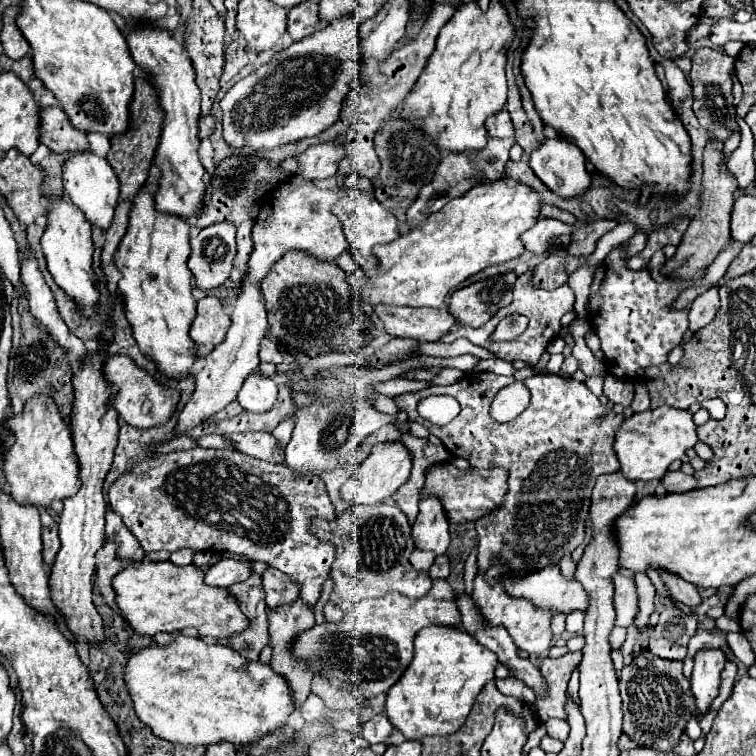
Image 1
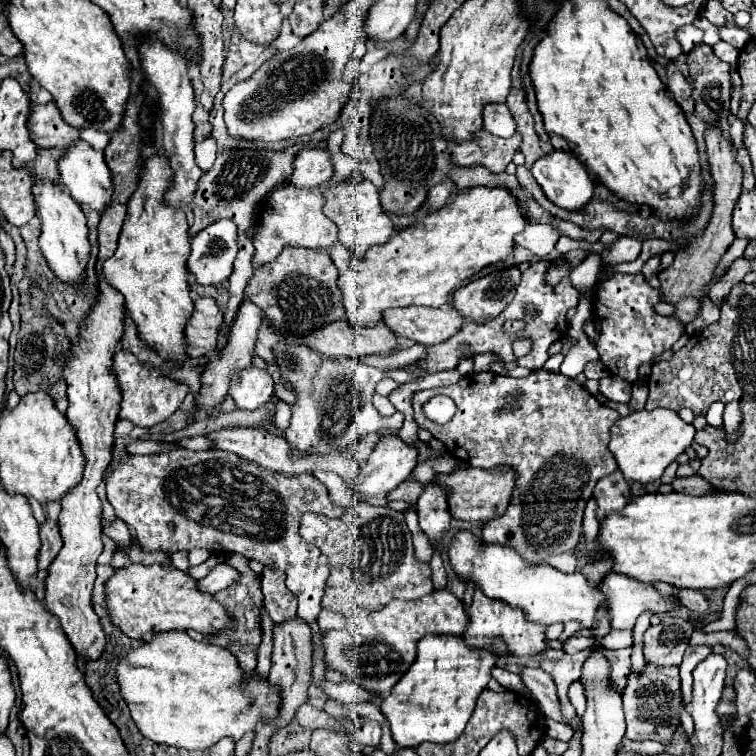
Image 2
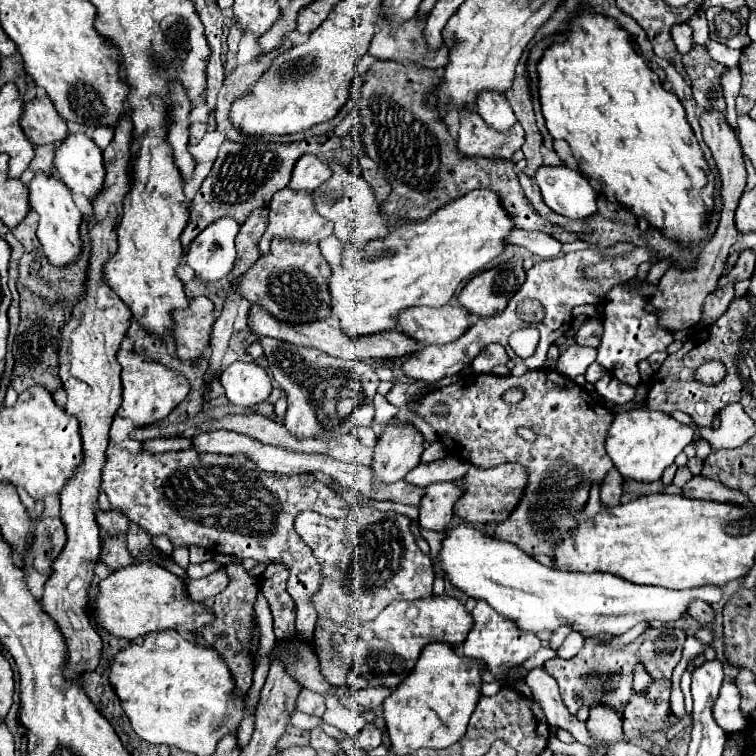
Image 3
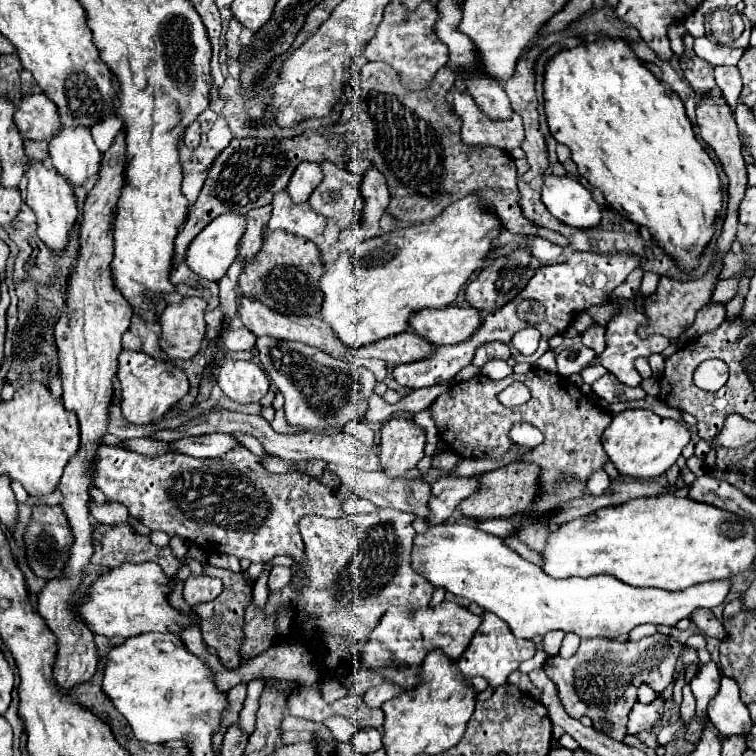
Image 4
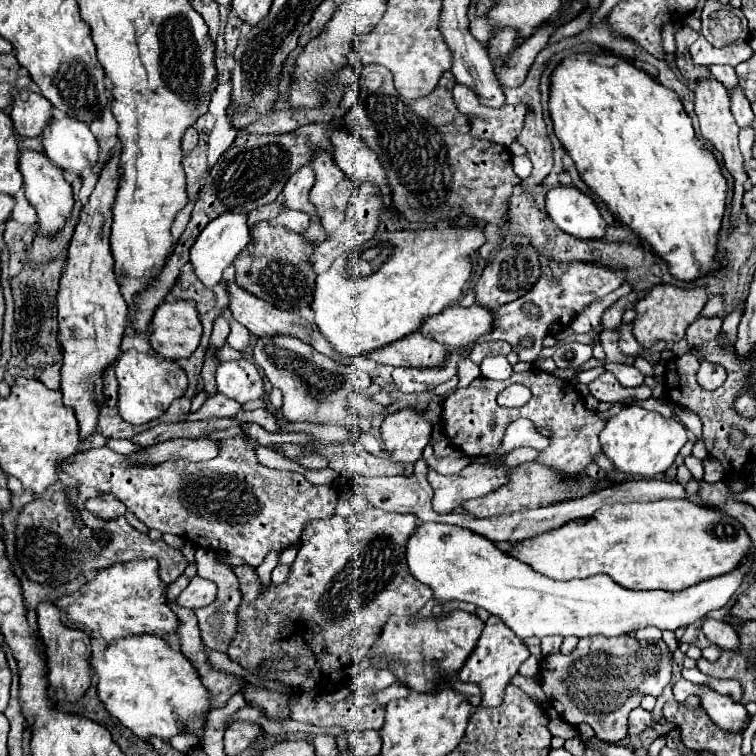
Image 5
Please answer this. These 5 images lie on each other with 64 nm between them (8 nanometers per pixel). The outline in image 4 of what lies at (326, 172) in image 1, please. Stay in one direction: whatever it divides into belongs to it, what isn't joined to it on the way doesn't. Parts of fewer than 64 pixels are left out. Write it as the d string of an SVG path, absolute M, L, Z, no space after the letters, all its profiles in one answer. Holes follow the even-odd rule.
M300 162L296 166L286 190L294 202L304 202L304 200L308 200L308 196L320 184L322 178L324 178L324 172L320 172L318 162Z

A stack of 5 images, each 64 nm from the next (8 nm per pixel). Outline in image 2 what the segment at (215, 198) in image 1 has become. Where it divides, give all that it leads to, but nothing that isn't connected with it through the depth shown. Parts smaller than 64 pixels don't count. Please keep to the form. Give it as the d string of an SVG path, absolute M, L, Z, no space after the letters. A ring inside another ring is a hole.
M327 141L308 142L304 144L296 144L288 150L282 152L274 152L274 150L256 150L256 148L234 148L234 150L224 150L218 154L214 166L200 178L198 184L198 192L194 198L194 226L190 226L190 234L196 234L200 230L204 230L208 224L214 224L220 218L230 218L234 220L234 224L238 226L238 256L234 260L234 272L228 278L230 282L230 300L228 300L228 310L226 310L226 328L222 330L222 334L226 334L228 326L232 324L238 304L244 298L244 288L254 272L252 268L252 256L254 256L254 246L252 246L252 238L248 236L248 230L254 226L256 218L258 218L258 206L262 204L264 198L268 198L276 188L280 188L282 184L286 184L292 176L292 160L304 148L327 148Z

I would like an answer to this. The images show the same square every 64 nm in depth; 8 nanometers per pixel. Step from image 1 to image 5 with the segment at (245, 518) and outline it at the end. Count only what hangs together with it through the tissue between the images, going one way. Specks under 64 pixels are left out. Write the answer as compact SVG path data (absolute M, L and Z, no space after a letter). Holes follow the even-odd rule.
M226 438L220 442L220 454L210 460L210 462L188 462L188 460L166 460L164 464L156 464L156 466L146 466L146 464L134 464L134 460L130 456L124 456L124 454L118 454L114 450L110 450L108 446L104 448L96 448L96 450L86 450L86 452L76 452L70 462L64 462L62 464L62 472L72 476L76 484L88 484L88 486L94 486L98 488L100 492L108 492L108 494L114 494L132 514L136 514L138 520L142 520L148 528L156 528L160 532L170 532L170 534L178 534L186 540L192 540L196 546L202 546L202 548L210 548L210 544L224 552L224 554L230 554L230 556L240 556L246 560L246 564L250 564L252 568L260 566L264 562L264 558L268 556L268 552L282 552L286 548L292 548L292 546L298 546L300 544L300 534L302 534L302 528L304 524L310 520L310 518L332 518L336 512L336 500L338 500L338 492L330 486L312 486L302 474L298 472L288 472L288 470L272 470L272 468L266 468L262 466L258 460L256 460L256 454L250 446L250 442L246 438Z

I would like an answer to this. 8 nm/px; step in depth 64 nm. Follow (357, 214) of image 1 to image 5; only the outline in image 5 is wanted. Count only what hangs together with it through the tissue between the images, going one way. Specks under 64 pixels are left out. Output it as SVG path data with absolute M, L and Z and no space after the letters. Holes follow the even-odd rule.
M318 152L310 164L316 172L316 184L310 192L310 202L316 206L316 212L324 210L348 210L348 200L352 200L354 184L344 176L344 172L336 166L330 152Z

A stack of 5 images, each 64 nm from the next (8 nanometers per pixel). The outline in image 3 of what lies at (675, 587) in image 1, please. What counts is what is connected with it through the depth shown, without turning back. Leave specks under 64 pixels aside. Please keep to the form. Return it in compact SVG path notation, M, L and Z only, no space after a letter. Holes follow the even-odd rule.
M694 600L694 602L688 606L688 614L692 614L692 616L694 616L698 622L702 622L702 624L712 622L712 618L714 618L712 606L710 606L710 604L704 604L702 600Z

